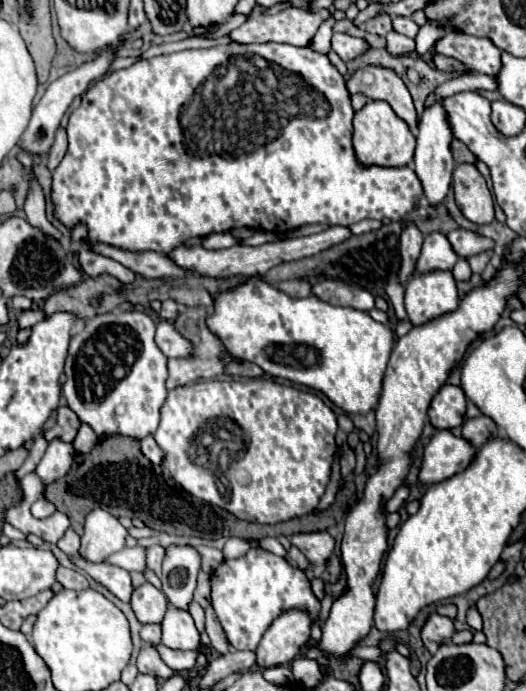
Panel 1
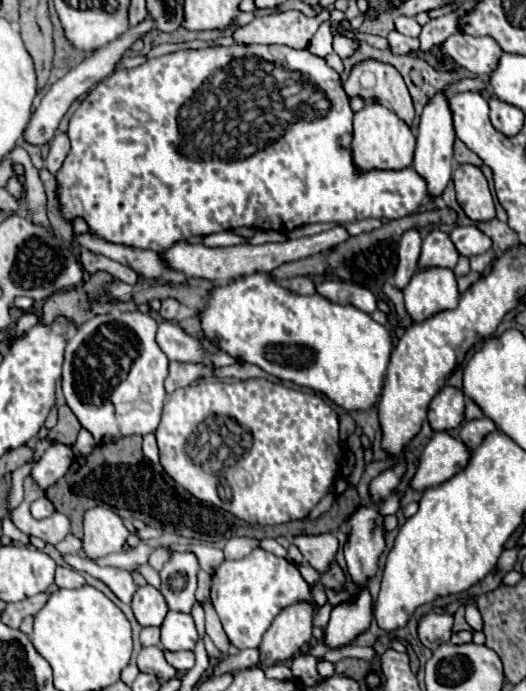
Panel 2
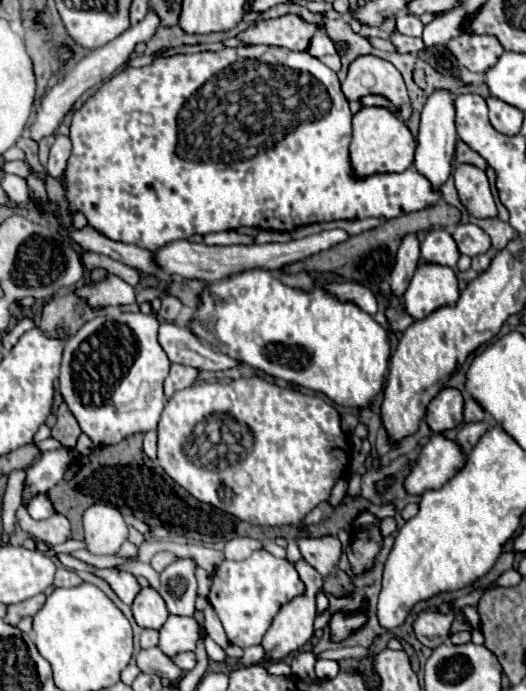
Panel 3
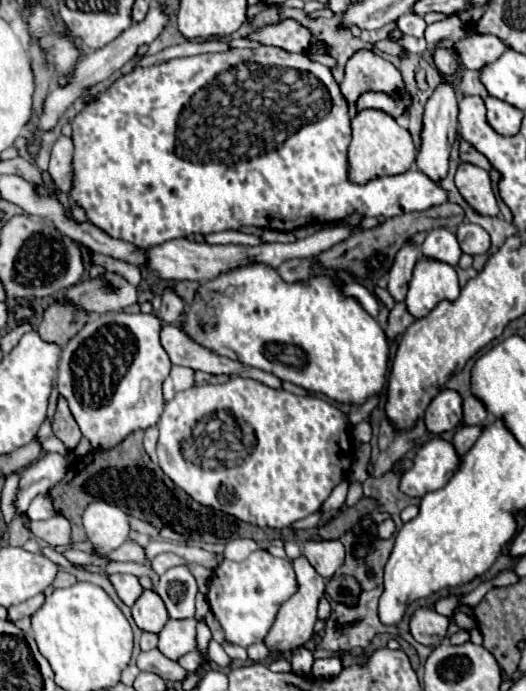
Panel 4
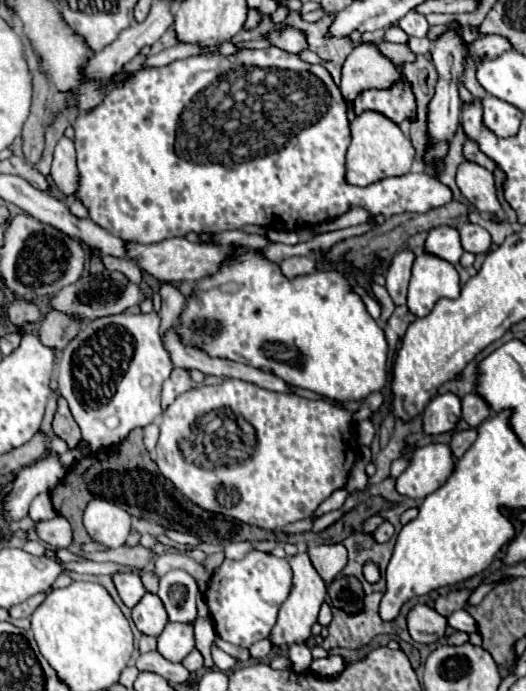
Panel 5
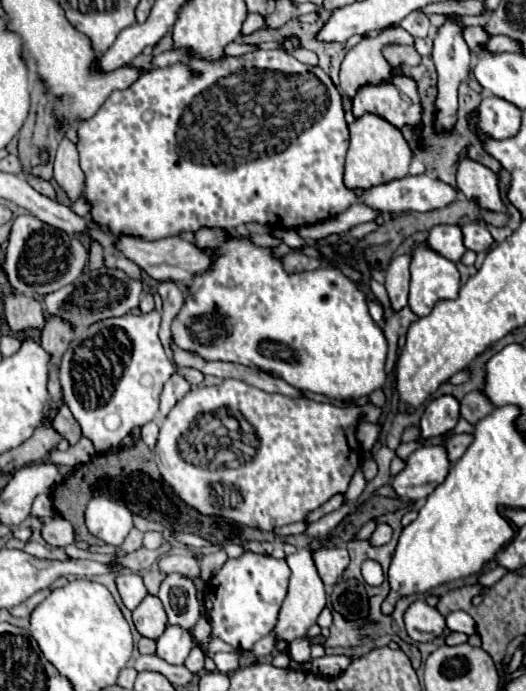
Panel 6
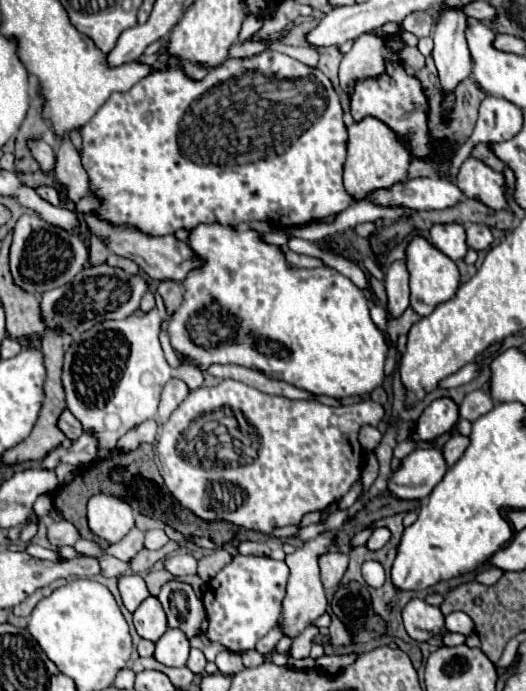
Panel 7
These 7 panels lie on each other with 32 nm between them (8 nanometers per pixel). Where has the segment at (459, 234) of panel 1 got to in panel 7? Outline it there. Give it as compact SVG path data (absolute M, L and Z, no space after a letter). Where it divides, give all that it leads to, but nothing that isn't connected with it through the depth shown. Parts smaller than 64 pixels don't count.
M466 224L466 244L472 250L488 250L490 244L494 242L490 228L482 226L482 224Z

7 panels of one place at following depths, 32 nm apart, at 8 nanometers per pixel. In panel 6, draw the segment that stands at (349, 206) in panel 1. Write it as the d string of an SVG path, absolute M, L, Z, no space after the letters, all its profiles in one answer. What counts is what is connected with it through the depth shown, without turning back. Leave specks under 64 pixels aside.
M254 50L246 52L242 56L224 56L224 60L196 60L188 58L176 64L170 64L166 68L150 68L144 70L134 84L130 84L124 90L112 92L106 102L100 106L100 110L90 116L88 120L76 122L78 132L78 156L80 156L80 168L84 172L84 200L90 204L90 216L96 224L108 228L116 236L136 236L142 240L160 240L168 236L178 236L180 232L196 232L200 228L222 228L222 230L234 230L238 226L258 222L266 224L270 228L280 230L296 230L308 224L324 222L340 212L344 212L352 204L366 204L376 212L382 214L400 214L400 212L428 212L436 208L444 208L450 202L456 200L456 190L444 182L440 182L432 174L416 174L416 176L404 176L400 180L390 180L388 184L378 184L368 190L350 190L346 188L342 176L344 176L344 156L348 150L350 134L348 124L344 118L344 106L342 96L336 90L330 76L320 66L308 66L298 62L294 56L290 56L284 50Z

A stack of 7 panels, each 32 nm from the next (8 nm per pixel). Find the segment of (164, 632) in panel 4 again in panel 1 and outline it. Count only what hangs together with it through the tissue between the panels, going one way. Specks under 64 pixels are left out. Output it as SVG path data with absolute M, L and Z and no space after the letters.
M168 608L162 620L162 644L174 650L196 650L200 634L188 610Z

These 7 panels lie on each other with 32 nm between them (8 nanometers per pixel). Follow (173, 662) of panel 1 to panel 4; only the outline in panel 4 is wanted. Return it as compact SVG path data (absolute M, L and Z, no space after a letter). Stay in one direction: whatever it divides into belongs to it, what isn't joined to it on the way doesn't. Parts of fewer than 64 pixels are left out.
M194 650L194 652L188 652L188 654L184 654L184 656L180 656L180 660L176 660L186 672L194 672L198 666L200 666L200 654Z

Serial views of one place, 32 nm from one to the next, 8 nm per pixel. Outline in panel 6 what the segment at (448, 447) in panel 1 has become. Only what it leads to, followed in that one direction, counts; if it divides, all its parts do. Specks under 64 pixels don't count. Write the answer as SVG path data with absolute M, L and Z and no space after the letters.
M422 446L410 454L406 468L392 480L398 496L422 500L434 492L448 476L450 462L444 446Z

